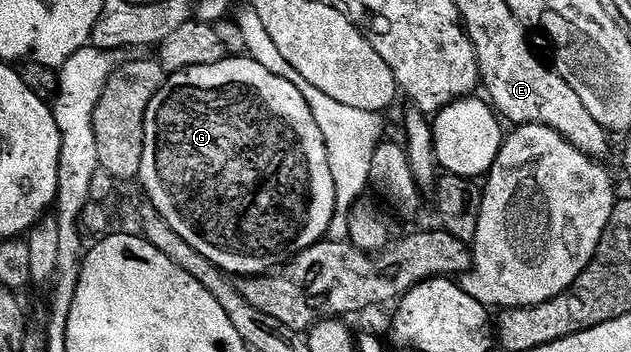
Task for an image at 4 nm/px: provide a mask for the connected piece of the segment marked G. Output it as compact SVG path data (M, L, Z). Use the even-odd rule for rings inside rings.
M228 55L220 63L208 63L204 67L181 69L179 73L171 73L167 76L166 82L160 87L160 91L156 91L152 103L148 103L148 111L144 119L144 159L140 163L137 180L139 182L142 181L142 189L146 192L145 200L149 204L154 205L156 211L160 211L160 215L168 223L168 227L172 227L172 231L176 231L176 235L180 235L180 239L184 239L184 243L196 247L196 251L200 251L200 255L204 255L204 259L208 259L216 267L223 269L227 275L238 273L237 276L239 278L257 277L261 274L281 269L283 265L293 261L294 258L301 255L308 247L312 247L316 242L323 240L326 237L328 227L332 223L334 214L339 212L336 207L336 183L332 183L332 167L328 167L328 151L324 143L324 135L320 131L320 126L316 124L316 118L312 115L312 107L308 107L308 99L304 99L300 87L288 83L288 79L284 79L280 75L272 75L272 71L268 71L268 67L260 67L260 63L253 61L249 55L241 57Z

